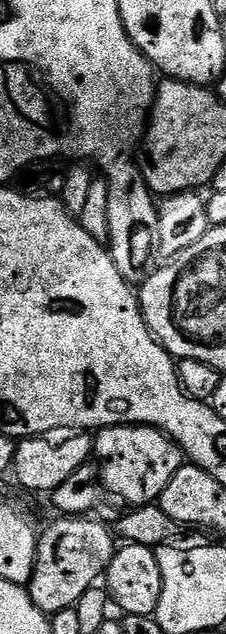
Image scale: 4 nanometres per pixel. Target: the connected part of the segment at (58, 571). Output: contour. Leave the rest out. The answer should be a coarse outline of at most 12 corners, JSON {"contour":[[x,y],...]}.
{"contour":[[57,517],[27,585],[47,616],[76,608],[119,546],[110,524]]}

